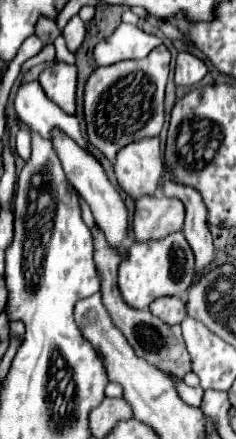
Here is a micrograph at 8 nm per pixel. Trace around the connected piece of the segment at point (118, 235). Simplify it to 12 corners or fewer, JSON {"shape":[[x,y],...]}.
{"shape":[[62,131],[52,147],[108,243],[126,253],[128,213],[100,161]]}

